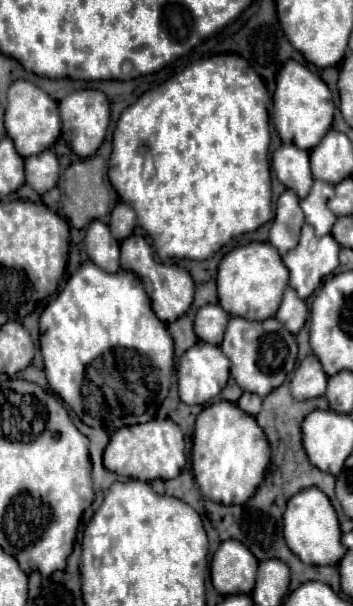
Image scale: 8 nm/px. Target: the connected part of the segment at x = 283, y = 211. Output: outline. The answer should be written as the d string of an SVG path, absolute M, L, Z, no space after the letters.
M285 190L277 200L275 220L271 224L269 242L279 250L281 256L285 256L291 248L299 244L299 234L305 218L299 208L299 196L295 192Z

